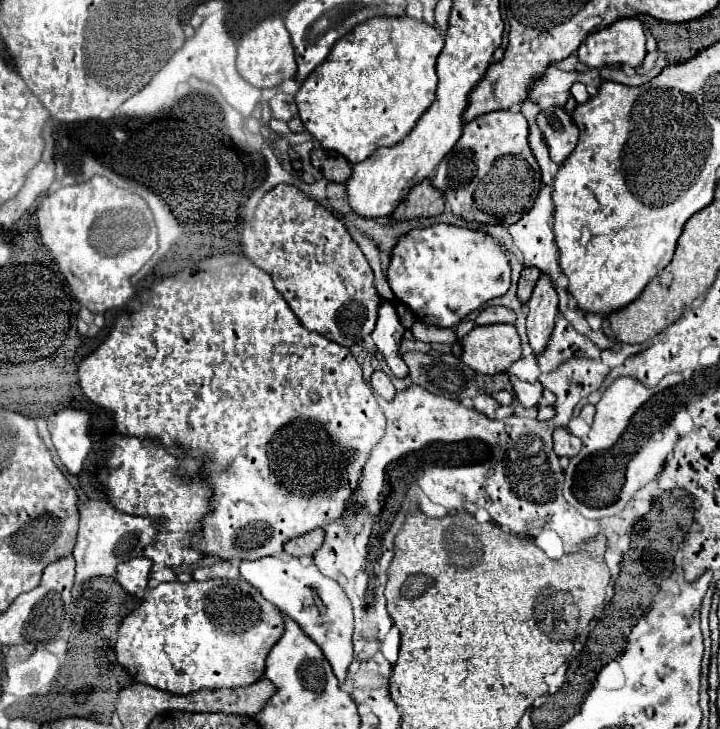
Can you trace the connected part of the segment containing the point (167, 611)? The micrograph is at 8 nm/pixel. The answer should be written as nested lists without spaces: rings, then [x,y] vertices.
[[[206,580],[206,582],[188,582],[188,584],[182,584],[182,582],[164,582],[164,584],[158,584],[156,588],[148,590],[144,594],[144,600],[142,604],[132,610],[120,624],[120,630],[118,630],[118,640],[116,640],[116,660],[130,672],[130,676],[134,680],[140,680],[148,686],[154,686],[154,688],[160,688],[160,690],[166,690],[166,692],[172,692],[172,694],[190,694],[190,692],[196,692],[200,688],[236,688],[236,686],[250,686],[254,682],[258,682],[264,674],[264,660],[270,652],[270,648],[278,642],[278,638],[282,636],[284,632],[284,618],[280,614],[280,610],[276,610],[276,606],[272,606],[268,600],[262,598],[262,594],[258,594],[258,590],[244,582],[244,580]]]

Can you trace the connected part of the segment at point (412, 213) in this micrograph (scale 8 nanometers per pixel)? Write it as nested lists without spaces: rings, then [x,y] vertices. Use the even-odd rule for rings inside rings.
[[[422,180],[412,188],[408,198],[400,202],[400,206],[394,210],[396,220],[406,220],[406,218],[430,218],[438,216],[444,210],[444,194],[442,190],[434,188],[432,180]]]

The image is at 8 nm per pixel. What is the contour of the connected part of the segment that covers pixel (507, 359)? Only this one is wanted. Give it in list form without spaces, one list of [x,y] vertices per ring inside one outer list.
[[[488,324],[488,326],[474,326],[474,330],[464,336],[456,338],[456,342],[462,348],[460,360],[470,366],[476,374],[498,374],[506,372],[516,360],[522,356],[520,348],[520,336],[512,324]]]

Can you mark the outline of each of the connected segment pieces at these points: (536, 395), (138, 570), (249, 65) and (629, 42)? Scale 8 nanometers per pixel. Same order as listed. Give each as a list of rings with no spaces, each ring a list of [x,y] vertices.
[[[510,376],[510,382],[516,392],[516,400],[522,402],[524,406],[538,406],[540,396],[542,396],[542,384],[540,382],[522,382],[518,378]]]
[[[140,556],[140,558],[132,558],[126,560],[118,566],[116,572],[116,580],[122,584],[124,590],[128,590],[130,594],[138,596],[146,590],[148,586],[148,578],[150,578],[150,568],[152,568],[152,560]]]
[[[266,18],[258,22],[252,30],[240,36],[238,40],[238,58],[236,58],[238,72],[244,80],[248,80],[256,88],[274,88],[284,80],[294,78],[296,60],[294,48],[290,42],[290,34],[280,18]]]
[[[620,18],[614,24],[588,34],[578,48],[578,58],[590,66],[600,68],[606,64],[640,66],[646,54],[646,36],[638,18]]]

